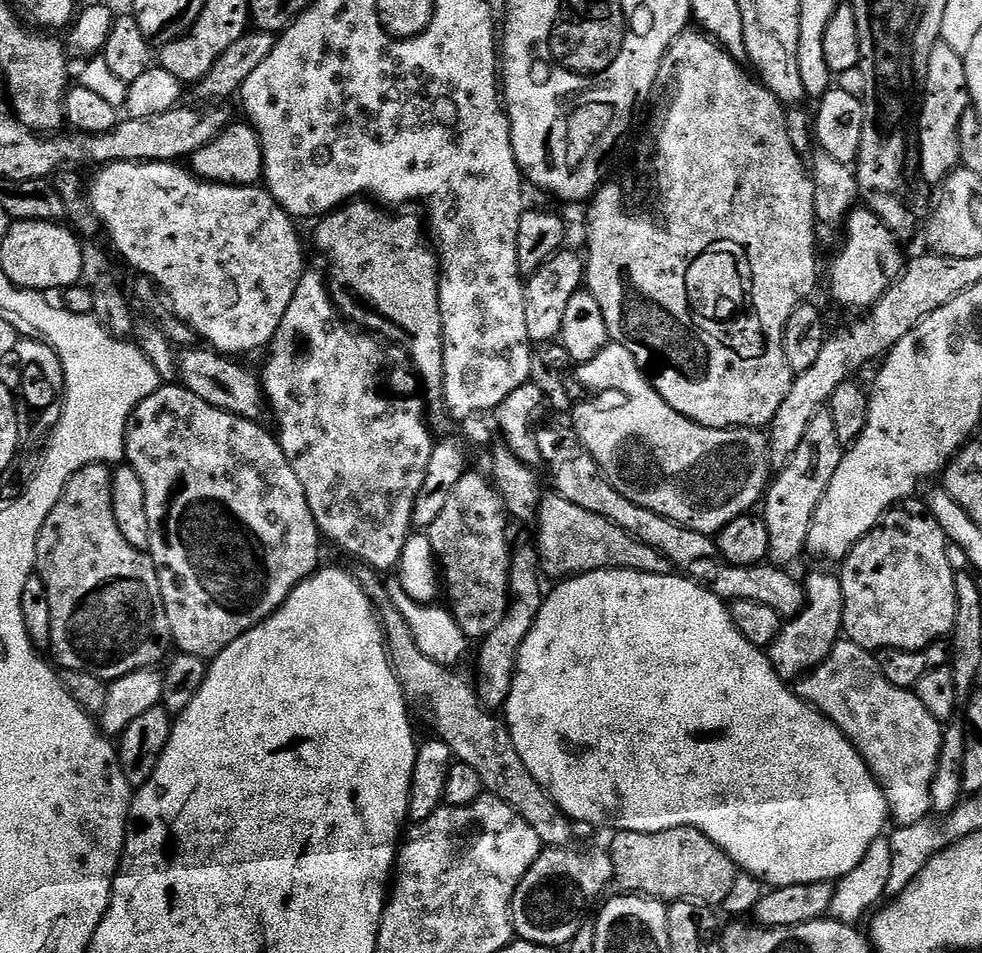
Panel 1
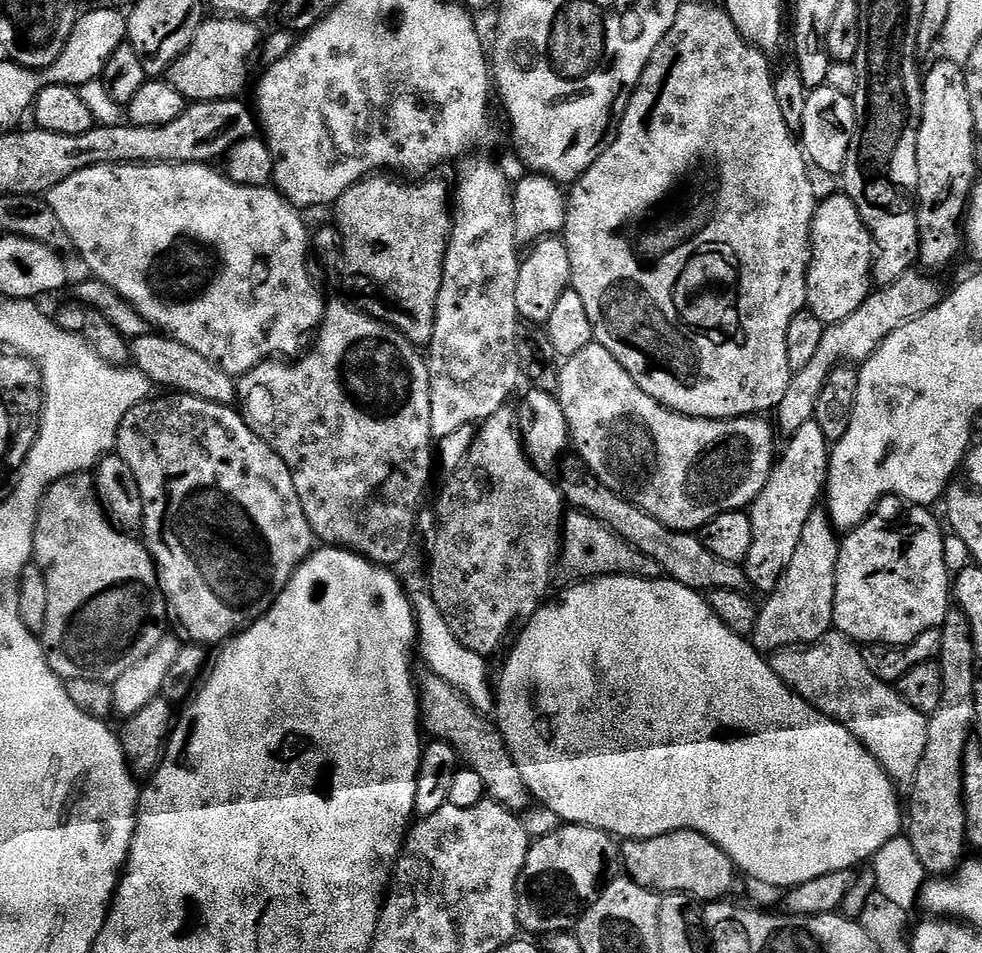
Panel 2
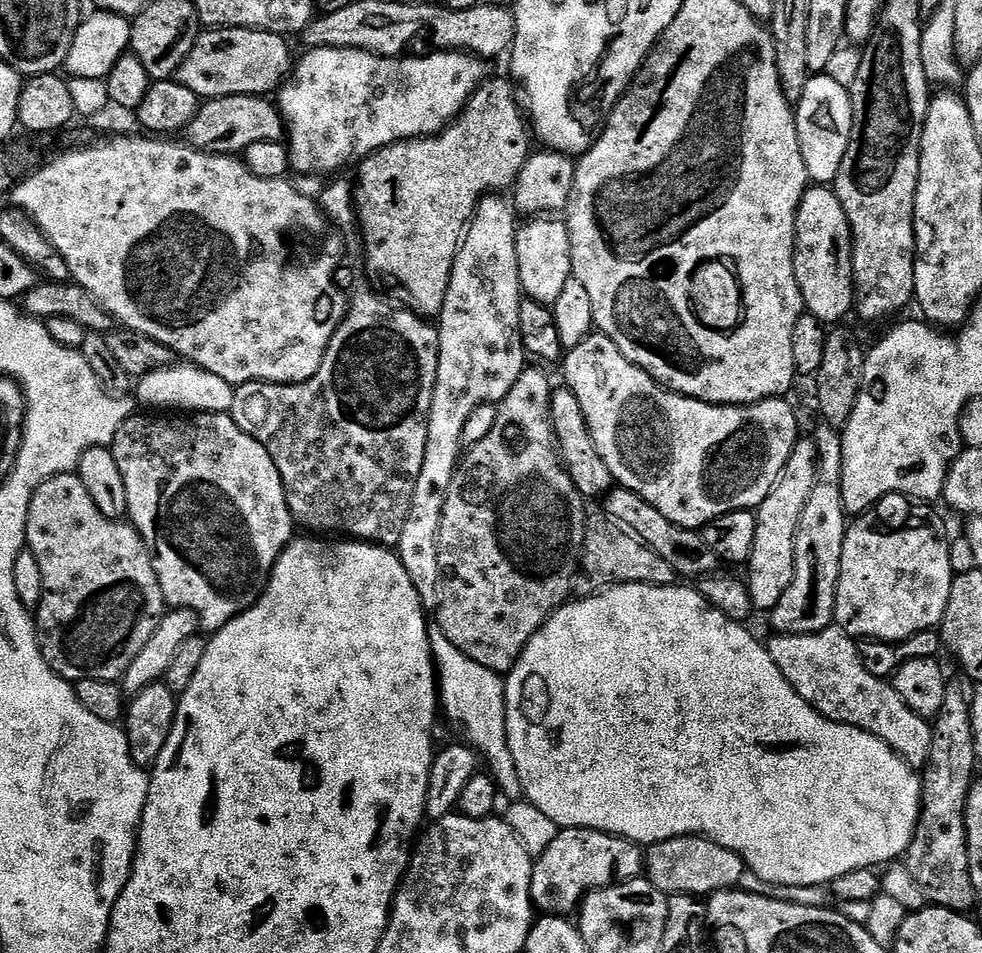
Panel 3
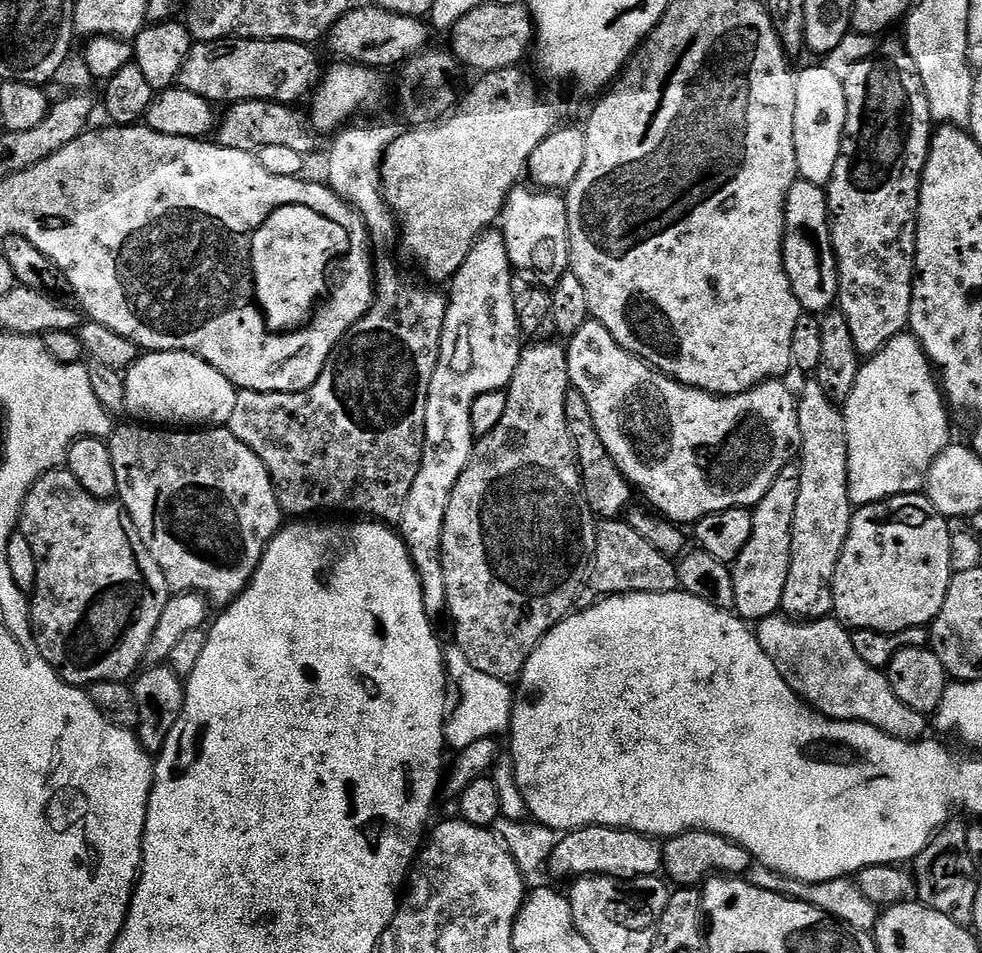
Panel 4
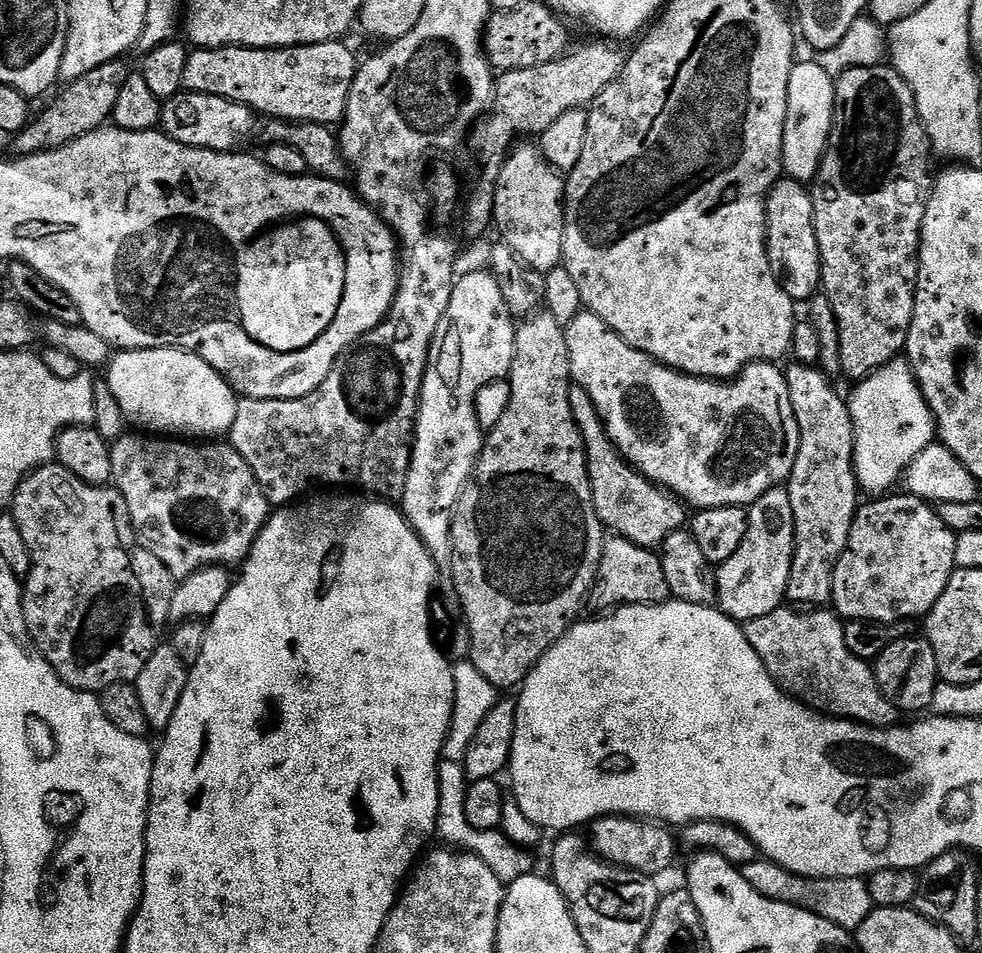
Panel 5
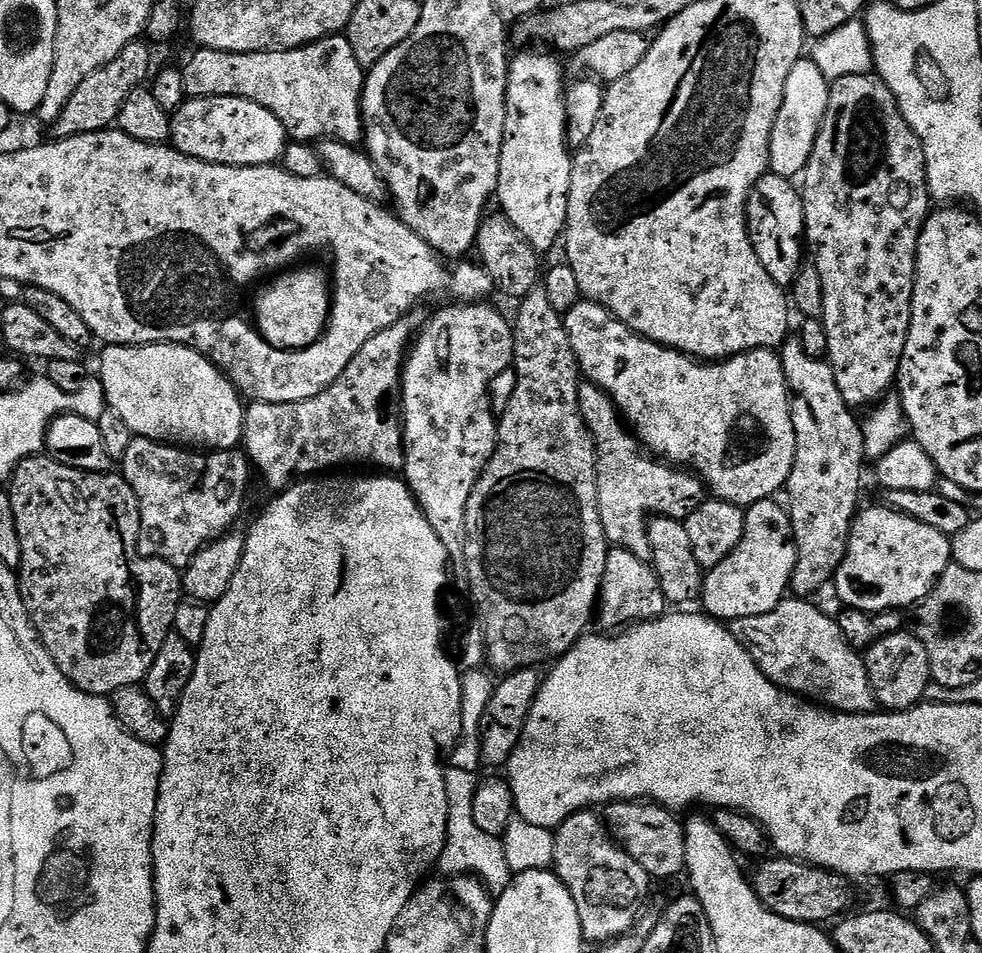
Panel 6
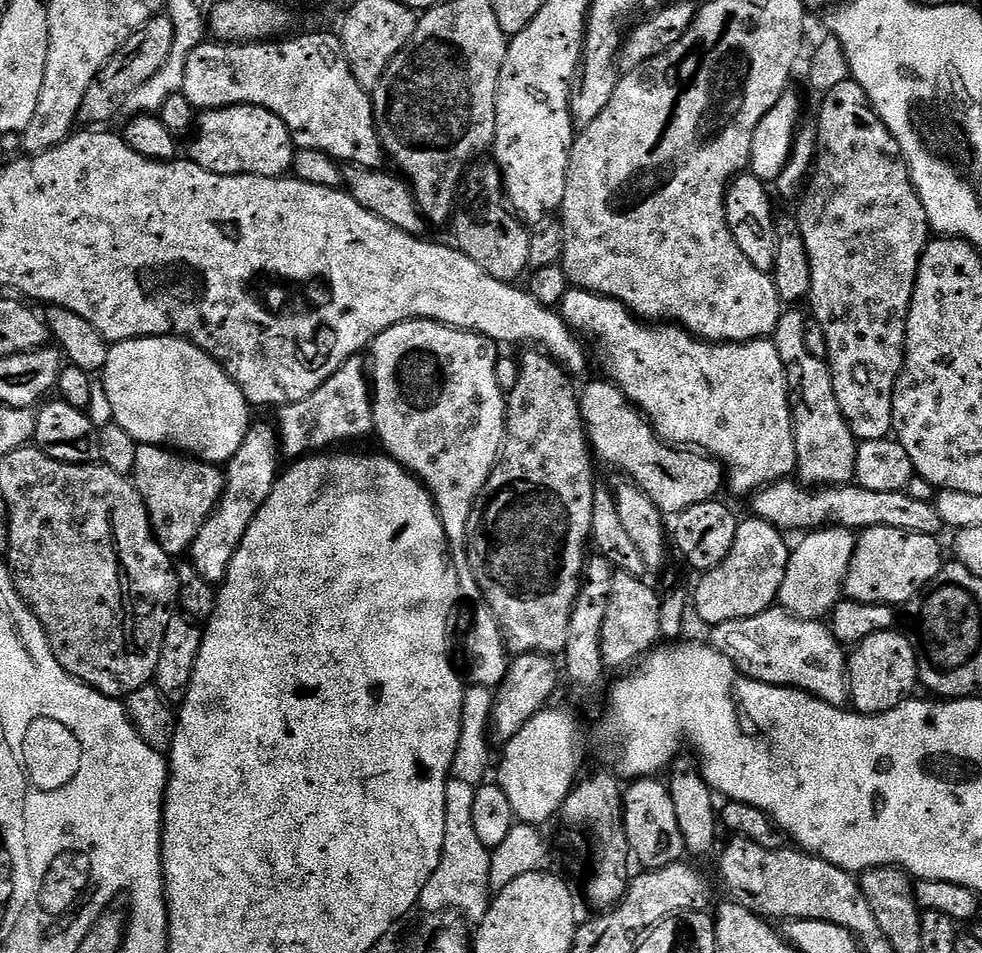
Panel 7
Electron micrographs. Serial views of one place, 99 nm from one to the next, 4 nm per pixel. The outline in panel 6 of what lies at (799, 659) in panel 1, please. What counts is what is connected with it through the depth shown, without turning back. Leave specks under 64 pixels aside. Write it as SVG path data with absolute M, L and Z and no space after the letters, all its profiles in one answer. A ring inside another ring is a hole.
M798 338L784 341L778 355L784 367L784 377L788 383L792 421L796 435L794 466L786 485L788 517L792 520L792 537L796 540L796 565L792 571L790 592L796 598L812 598L815 592L833 583L838 566L848 549L848 539L852 522L856 518L860 500L860 479L864 476L864 430L861 421L856 421L857 413L849 408L834 382L834 370L827 360L815 360L806 354Z

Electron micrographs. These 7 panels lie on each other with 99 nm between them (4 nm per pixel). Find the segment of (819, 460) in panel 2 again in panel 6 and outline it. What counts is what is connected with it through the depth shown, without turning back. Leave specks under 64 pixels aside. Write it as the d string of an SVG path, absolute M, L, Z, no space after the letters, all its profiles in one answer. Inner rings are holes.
M769 498L747 505L742 542L734 546L730 558L707 569L702 593L703 611L707 615L721 622L754 618L758 614L770 614L770 610L785 599L796 565L796 540L792 537L792 520L787 507L776 502Z

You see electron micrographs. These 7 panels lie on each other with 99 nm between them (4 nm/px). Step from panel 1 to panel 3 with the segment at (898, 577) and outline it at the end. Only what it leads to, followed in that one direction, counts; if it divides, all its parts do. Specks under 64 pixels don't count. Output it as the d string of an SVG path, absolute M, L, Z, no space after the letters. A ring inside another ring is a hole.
M916 502L911 505L892 525L886 521L879 520L873 514L864 514L853 519L848 526L848 533L842 546L842 562L840 563L840 573L838 574L838 586L836 587L836 619L835 627L841 628L847 636L859 638L860 640L905 640L919 632L931 632L939 629L942 618L946 614L946 602L950 602L950 586L954 575L950 566L950 535L944 529L944 520L940 516L935 516L931 512L929 505L924 502Z

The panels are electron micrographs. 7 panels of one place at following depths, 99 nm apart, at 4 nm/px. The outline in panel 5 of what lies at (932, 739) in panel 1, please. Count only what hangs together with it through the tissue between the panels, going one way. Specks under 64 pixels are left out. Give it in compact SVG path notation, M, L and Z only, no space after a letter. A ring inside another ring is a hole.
M781 606L770 614L762 614L762 618L743 621L742 627L746 642L754 646L770 678L795 700L801 700L817 712L854 720L870 728L891 728L897 723L898 710L882 694L873 665L850 654L844 624L835 611Z

